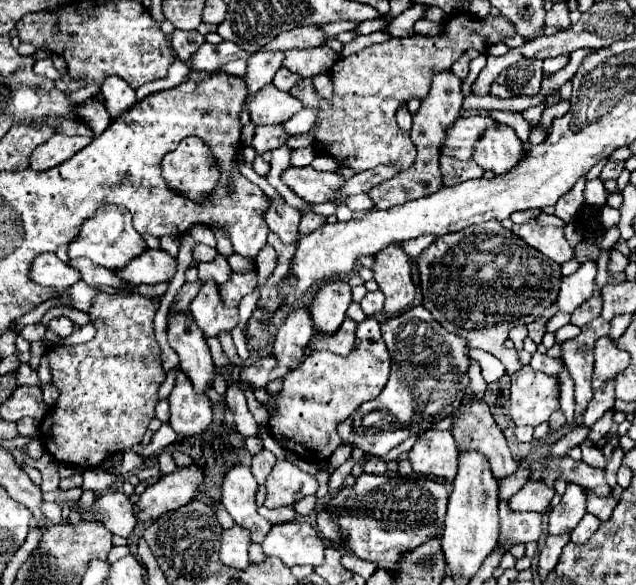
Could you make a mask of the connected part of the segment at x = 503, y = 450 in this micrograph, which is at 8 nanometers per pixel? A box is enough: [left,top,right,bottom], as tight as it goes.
[451,396,517,480]

